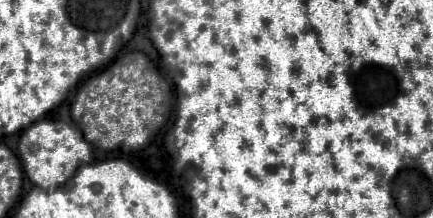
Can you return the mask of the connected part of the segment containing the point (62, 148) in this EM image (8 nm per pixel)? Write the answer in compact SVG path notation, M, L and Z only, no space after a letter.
M41 119L21 133L19 159L23 163L25 175L29 177L33 185L41 187L43 191L55 191L67 179L71 179L79 167L93 161L93 151L75 125L69 125L63 121Z

